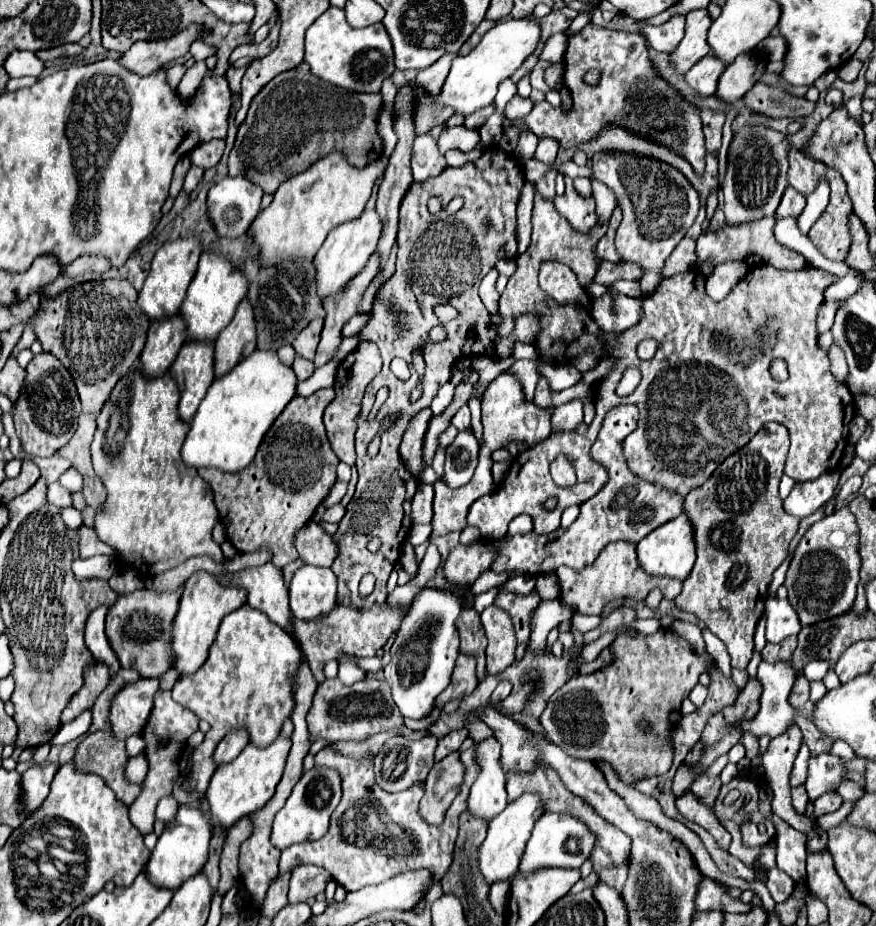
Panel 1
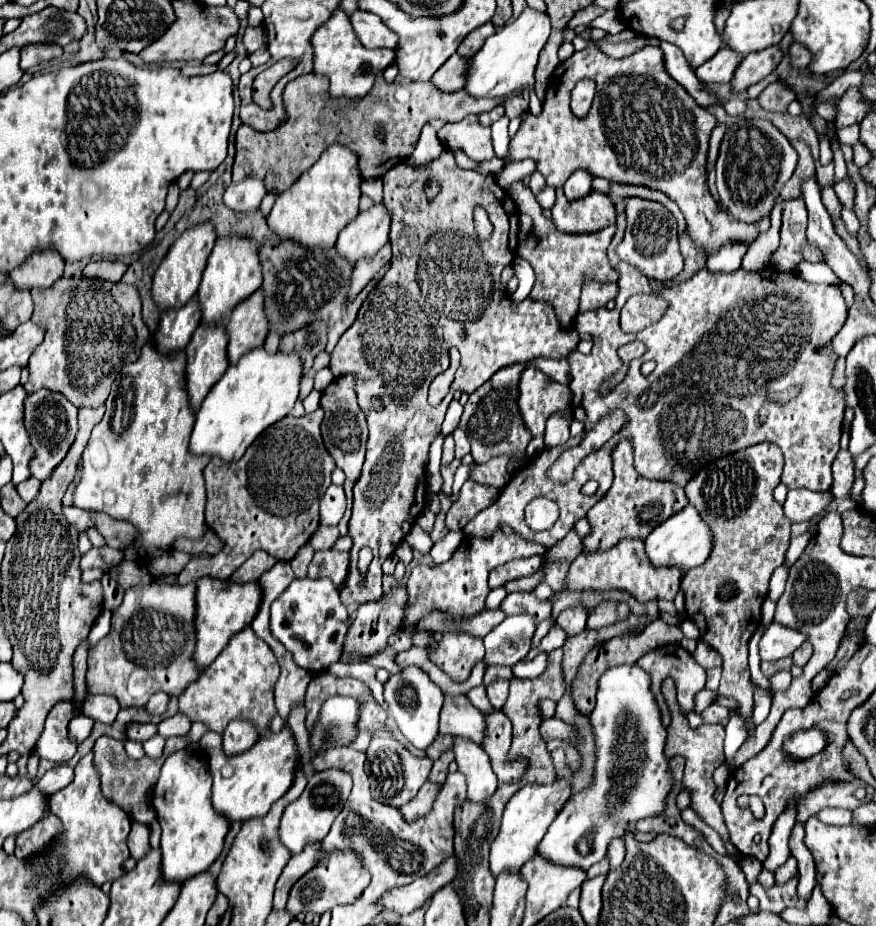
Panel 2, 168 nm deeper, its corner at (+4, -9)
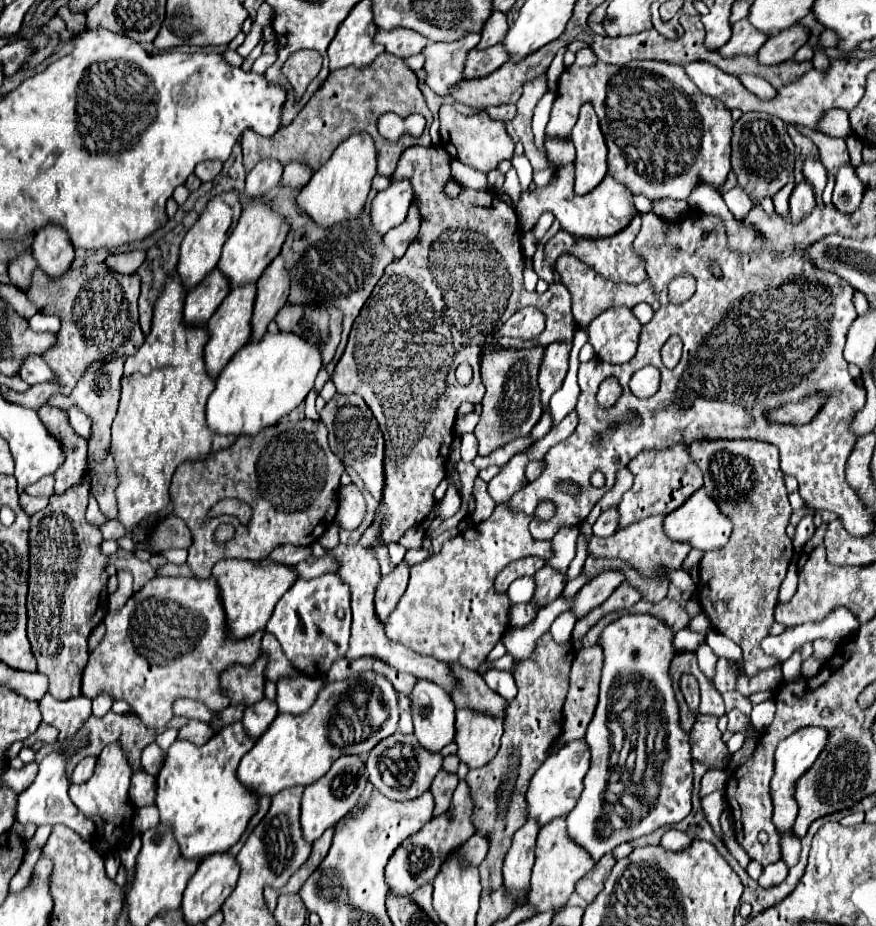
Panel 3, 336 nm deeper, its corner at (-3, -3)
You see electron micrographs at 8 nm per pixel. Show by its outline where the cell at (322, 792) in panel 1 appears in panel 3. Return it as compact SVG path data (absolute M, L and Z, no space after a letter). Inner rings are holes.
M344 755L332 763L330 771L324 777L308 785L302 795L302 815L300 815L304 839L308 843L314 843L328 827L334 827L346 813L350 813L364 791L366 781L368 779L362 759L358 755Z

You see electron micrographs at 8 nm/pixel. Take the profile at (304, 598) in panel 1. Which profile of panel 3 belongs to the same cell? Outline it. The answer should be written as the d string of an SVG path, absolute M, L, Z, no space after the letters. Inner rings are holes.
M334 573L316 577L316 579L298 579L278 601L266 631L274 635L286 659L300 671L310 677L324 677L330 665L344 657L348 651L350 637L350 591L348 585Z

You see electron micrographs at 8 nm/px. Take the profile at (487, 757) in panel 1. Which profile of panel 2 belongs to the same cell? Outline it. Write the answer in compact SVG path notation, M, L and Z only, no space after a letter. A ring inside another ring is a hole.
M457 737L453 751L459 771L467 779L467 799L473 803L489 801L489 797L497 789L497 775L493 773L491 759L485 749L469 739Z

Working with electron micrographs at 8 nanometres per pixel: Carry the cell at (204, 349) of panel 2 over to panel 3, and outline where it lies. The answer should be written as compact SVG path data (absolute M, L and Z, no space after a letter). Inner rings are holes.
M244 283L244 287L234 287L230 295L222 301L222 305L216 309L216 313L210 317L208 321L210 341L204 349L204 361L206 361L206 369L210 375L218 375L226 367L230 357L250 341L250 335L252 335L250 321L252 321L254 299L256 299L256 283Z

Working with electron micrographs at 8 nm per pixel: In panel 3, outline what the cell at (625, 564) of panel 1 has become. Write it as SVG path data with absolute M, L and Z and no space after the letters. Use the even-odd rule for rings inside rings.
M654 515L642 521L636 521L624 529L620 529L616 535L608 537L608 539L600 539L600 537L592 537L590 539L590 555L596 557L618 557L624 561L630 561L634 567L638 567L638 571L646 577L652 577L654 571L662 573L660 565L668 565L674 569L680 569L688 551L692 549L688 543L676 543L672 539L666 537L664 529L662 529L662 521L664 515Z

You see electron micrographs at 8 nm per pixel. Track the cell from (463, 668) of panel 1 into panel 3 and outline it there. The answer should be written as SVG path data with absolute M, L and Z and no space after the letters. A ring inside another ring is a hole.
M508 503L496 505L494 513L480 525L468 527L466 531L458 533L456 537L448 539L440 553L428 557L424 563L414 565L410 571L410 583L404 595L400 597L396 609L390 613L388 621L384 623L386 635L402 643L404 647L420 653L420 655L430 655L438 661L444 663L460 663L466 669L476 669L488 653L494 649L494 645L500 641L504 631L508 629L508 611L512 607L508 595L500 595L494 589L494 579L496 575L512 561L528 555L538 555L544 561L552 557L552 543L550 541L536 541L532 539L528 531L528 515L522 511L514 511L508 507Z

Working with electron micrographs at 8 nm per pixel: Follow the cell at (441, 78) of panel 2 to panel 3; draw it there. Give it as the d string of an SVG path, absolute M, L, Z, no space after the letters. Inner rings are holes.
M494 45L484 51L472 49L466 59L464 77L468 77L468 79L486 77L486 75L494 73L496 69L500 69L506 61L508 61L508 51L504 51L502 45Z

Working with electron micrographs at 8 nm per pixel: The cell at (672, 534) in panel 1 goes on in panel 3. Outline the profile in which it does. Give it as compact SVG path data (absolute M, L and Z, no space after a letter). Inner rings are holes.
M698 489L684 505L680 505L676 511L672 511L664 519L664 533L672 541L684 541L684 543L690 543L696 549L710 551L710 549L718 549L718 547L724 547L726 545L726 541L730 539L730 533L732 533L732 523L716 507L714 499L708 497L704 489Z

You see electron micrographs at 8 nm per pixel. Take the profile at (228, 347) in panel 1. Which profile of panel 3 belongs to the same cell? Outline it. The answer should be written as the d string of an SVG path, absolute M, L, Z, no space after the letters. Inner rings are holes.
M278 255L258 279L258 295L252 317L252 343L260 341L266 333L268 323L284 307L290 291L290 275L284 267L282 255Z

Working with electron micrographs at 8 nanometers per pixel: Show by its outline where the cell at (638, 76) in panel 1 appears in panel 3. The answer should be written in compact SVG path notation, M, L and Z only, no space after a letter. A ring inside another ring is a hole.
M586 47L576 53L576 63L560 77L546 133L552 137L568 137L576 123L576 113L584 103L594 105L602 133L606 135L608 175L624 183L634 195L644 195L648 199L688 199L698 181L714 187L720 187L726 181L734 121L724 103L700 93L682 67L660 61L632 61L624 67L606 65Z

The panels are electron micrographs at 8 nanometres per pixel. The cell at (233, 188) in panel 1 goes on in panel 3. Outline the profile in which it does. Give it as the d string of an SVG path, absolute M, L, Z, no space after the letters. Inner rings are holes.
M274 159L260 161L246 179L246 195L250 197L264 197L270 189L274 189L282 177L284 167Z

